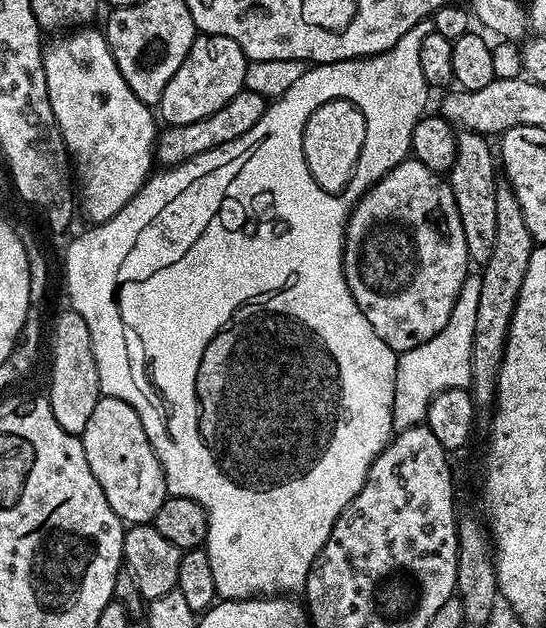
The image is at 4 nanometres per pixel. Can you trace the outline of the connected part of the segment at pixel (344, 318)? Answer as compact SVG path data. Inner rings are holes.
M426 19L415 23L415 27L411 27L411 31L407 31L407 35L403 35L399 39L399 43L395 43L395 47L377 53L373 57L354 57L352 61L332 61L326 65L314 64L312 67L306 68L305 73L299 75L298 81L288 91L283 91L281 97L276 98L272 103L266 104L263 119L259 119L259 123L255 123L255 127L251 127L251 131L247 131L247 135L239 135L239 139L231 139L231 143L223 143L211 151L203 151L199 155L195 155L190 161L184 161L181 165L175 165L161 171L165 173L154 172L149 180L145 182L145 186L129 200L127 207L123 207L123 211L119 211L119 215L94 224L89 227L86 233L79 234L70 243L69 250L65 253L65 289L69 292L68 304L76 313L83 315L83 319L87 323L87 331L91 331L91 347L95 355L95 367L99 375L99 387L102 394L115 399L123 399L123 403L130 405L139 415L139 419L143 423L143 431L147 431L147 439L163 467L165 488L168 496L194 500L195 503L201 505L206 513L206 537L203 548L207 559L211 559L211 575L215 579L215 591L218 598L227 601L241 601L244 597L300 594L305 588L305 580L311 571L311 563L315 563L323 543L327 543L327 535L331 535L331 527L335 527L335 519L339 519L343 507L347 507L347 503L351 503L351 499L355 499L355 495L359 495L359 491L367 479L367 471L371 471L371 463L375 463L377 456L389 446L389 442L394 436L392 404L395 398L398 354L394 353L391 347L387 347L387 343L383 343L383 339L379 339L379 335L375 335L375 327L371 327L371 323L367 323L367 315L363 315L363 311L359 311L359 307L347 287L344 259L345 225L349 221L349 214L353 212L353 207L358 199L376 181L383 179L387 175L387 171L391 171L400 161L404 161L410 156L411 135L415 131L415 123L419 123L421 118L426 116L425 104L428 103L429 93L431 93L431 86L423 79L423 70L419 68L419 47L423 44L423 39L427 39L427 35L432 33L433 22ZM337 95L339 97L341 95L349 97L349 103L353 107L359 107L359 115L361 115L361 121L363 121L363 143L359 146L359 155L355 155L355 165L351 165L354 168L351 169L350 179L345 179L345 183L336 190L338 193L333 193L335 191L334 186L319 183L315 171L311 169L311 163L307 160L307 150L309 149L305 147L305 131L307 131L309 113L313 111L313 107L323 103L325 99L331 99L331 97L337 97Z

